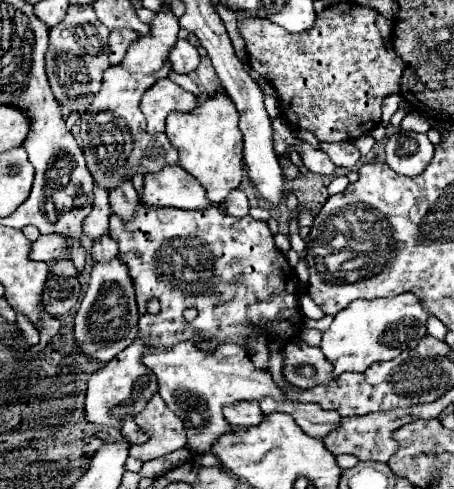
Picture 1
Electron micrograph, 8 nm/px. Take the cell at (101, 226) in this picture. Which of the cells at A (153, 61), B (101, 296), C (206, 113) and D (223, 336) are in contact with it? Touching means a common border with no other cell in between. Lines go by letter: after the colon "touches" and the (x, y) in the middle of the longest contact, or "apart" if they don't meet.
A: touches (102, 187)
B: apart
C: apart
D: touches (109, 224)

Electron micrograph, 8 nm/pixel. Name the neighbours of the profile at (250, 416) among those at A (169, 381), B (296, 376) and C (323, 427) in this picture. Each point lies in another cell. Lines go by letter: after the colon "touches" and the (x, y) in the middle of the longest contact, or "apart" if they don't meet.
A: touches (231, 406)
B: apart
C: touches (260, 409)

